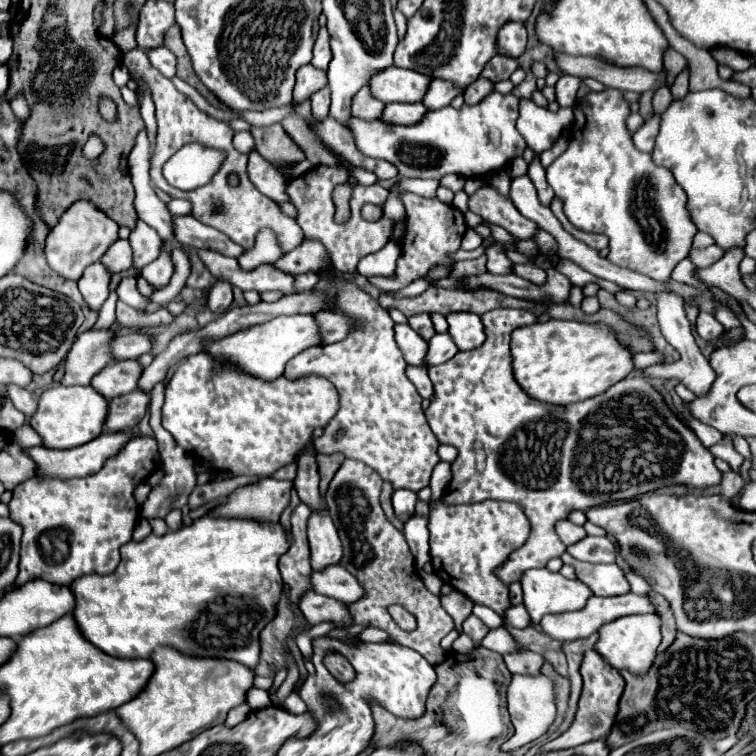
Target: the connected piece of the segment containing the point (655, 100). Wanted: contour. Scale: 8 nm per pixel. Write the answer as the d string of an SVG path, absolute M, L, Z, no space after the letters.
M662 87L655 91L652 98L652 105L654 113L662 114L672 103L673 97L668 87Z

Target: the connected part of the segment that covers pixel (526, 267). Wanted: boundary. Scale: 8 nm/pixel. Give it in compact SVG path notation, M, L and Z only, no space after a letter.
M514 264L512 274L520 276L532 284L544 284L546 282L546 272L536 264Z

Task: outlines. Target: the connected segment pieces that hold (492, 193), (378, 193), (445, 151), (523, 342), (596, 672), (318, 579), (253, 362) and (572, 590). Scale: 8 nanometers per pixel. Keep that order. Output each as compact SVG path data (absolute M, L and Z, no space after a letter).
M482 186L478 192L474 192L468 200L468 208L482 220L502 226L514 238L532 238L538 232L536 222L520 216L512 200L508 196L502 196L492 186Z
M320 166L320 168L312 168L310 172L306 172L304 176L298 176L294 180L288 180L288 188L286 192L292 198L292 204L298 208L298 224L304 230L304 234L308 238L320 240L326 250L330 252L332 264L336 270L352 274L360 262L360 258L374 254L378 250L382 250L386 246L386 242L392 236L392 220L382 216L376 222L366 222L360 216L360 210L364 204L376 204L376 206L384 206L386 198L388 198L388 190L382 188L380 184L374 186L360 186L356 184L352 188L352 198L350 198L350 220L344 224L336 224L334 222L334 202L332 202L332 190L338 184L346 184L350 178L350 174L340 168L340 166Z
M492 92L480 104L464 104L460 110L452 106L428 112L420 124L400 126L386 124L382 120L366 122L360 118L350 118L346 128L352 132L356 148L370 158L388 160L394 164L404 178L434 178L440 180L446 174L468 176L486 176L496 170L504 170L514 158L522 156L526 142L516 130L518 118L518 98L514 94Z
M546 320L512 332L514 376L528 396L564 406L604 394L634 370L634 352L624 346L606 324Z
M594 648L584 654L580 674L584 678L584 688L582 688L582 696L580 696L580 702L578 702L576 718L564 734L560 734L558 738L544 744L542 750L564 750L564 748L570 748L570 746L586 744L590 740L600 740L600 738L608 736L608 732L612 728L612 722L614 722L614 716L618 712L618 700L620 700L622 690L624 690L624 678L620 676L620 672L616 668L612 668L606 660L602 660L602 656Z
M332 566L326 568L324 572L314 572L312 586L318 594L336 598L346 604L354 604L364 598L362 584L342 566Z
M294 314L294 316L278 316L266 324L236 332L218 342L210 340L206 342L206 352L212 354L218 362L228 360L238 368L248 370L248 374L252 376L258 376L262 380L276 380L284 372L284 366L290 358L312 346L322 346L322 336L316 318L312 314Z
M548 568L524 572L520 584L524 590L524 606L534 624L546 614L582 610L592 596L592 590L578 578L568 580L560 572L550 572Z

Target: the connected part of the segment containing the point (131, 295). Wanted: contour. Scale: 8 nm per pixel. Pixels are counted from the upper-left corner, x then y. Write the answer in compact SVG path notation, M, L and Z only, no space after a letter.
M122 278L120 280L120 284L118 284L118 288L116 288L116 294L118 294L118 298L122 300L122 302L126 302L128 306L132 306L132 308L144 308L144 304L148 302L148 300L144 300L142 296L140 296L140 292L136 290L136 278Z

